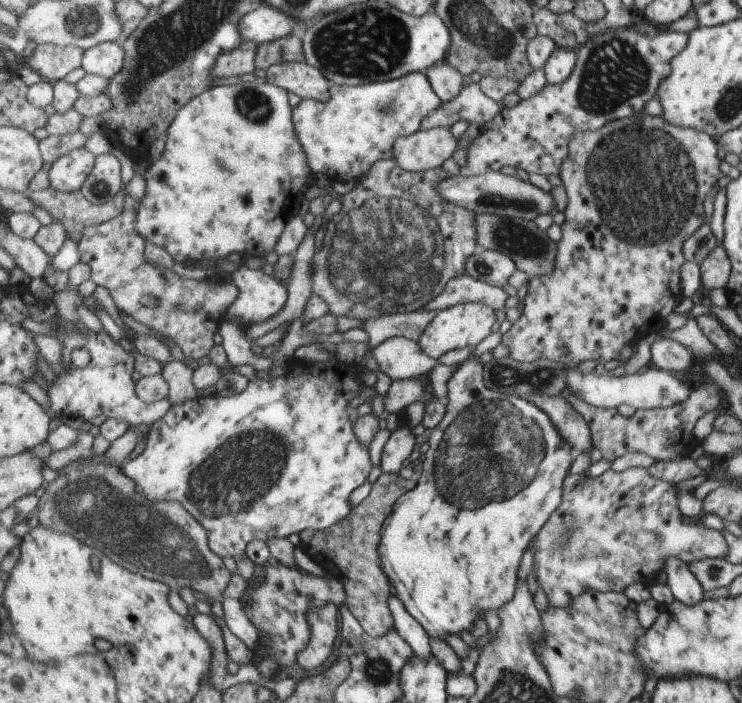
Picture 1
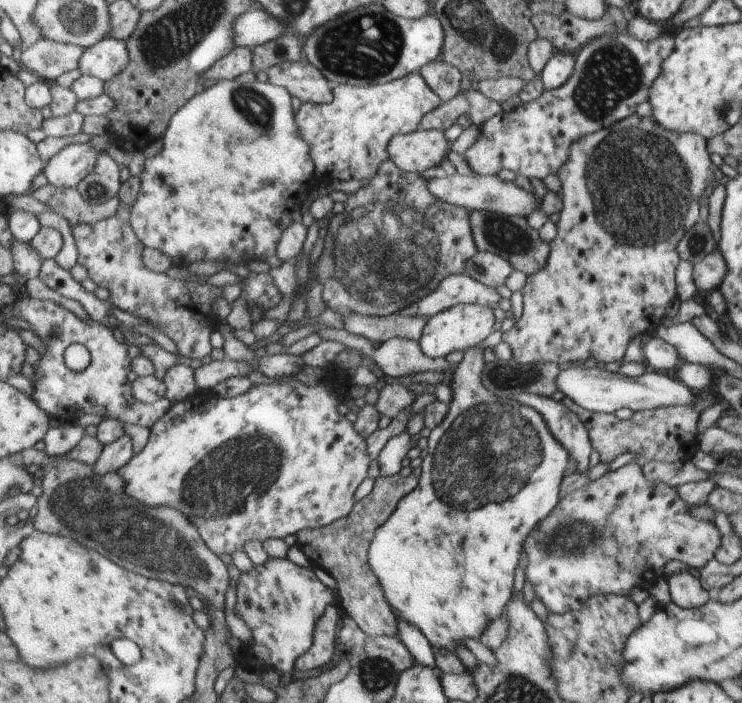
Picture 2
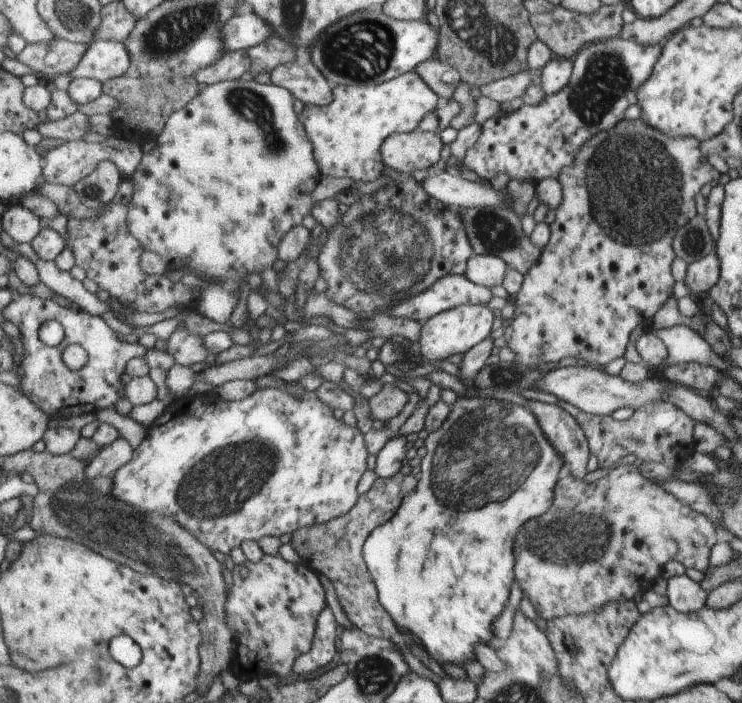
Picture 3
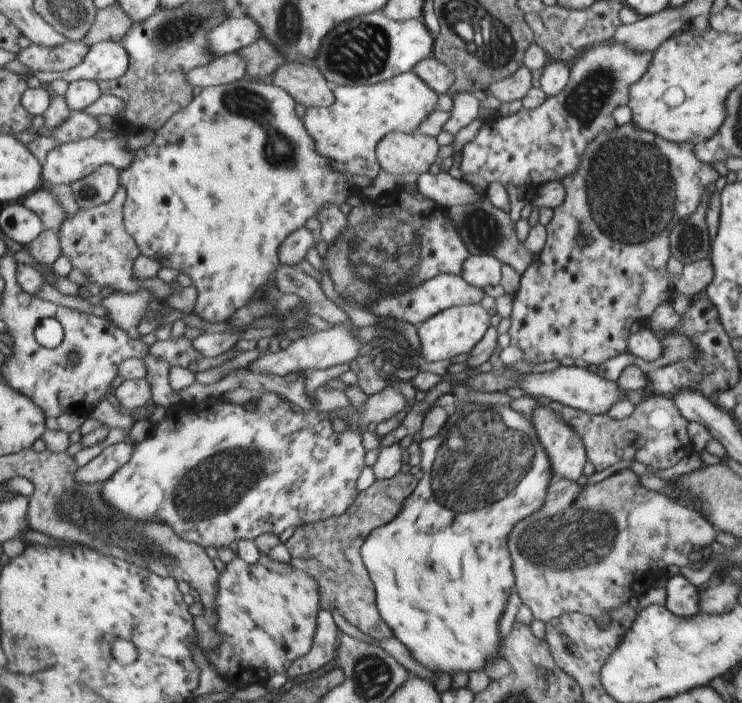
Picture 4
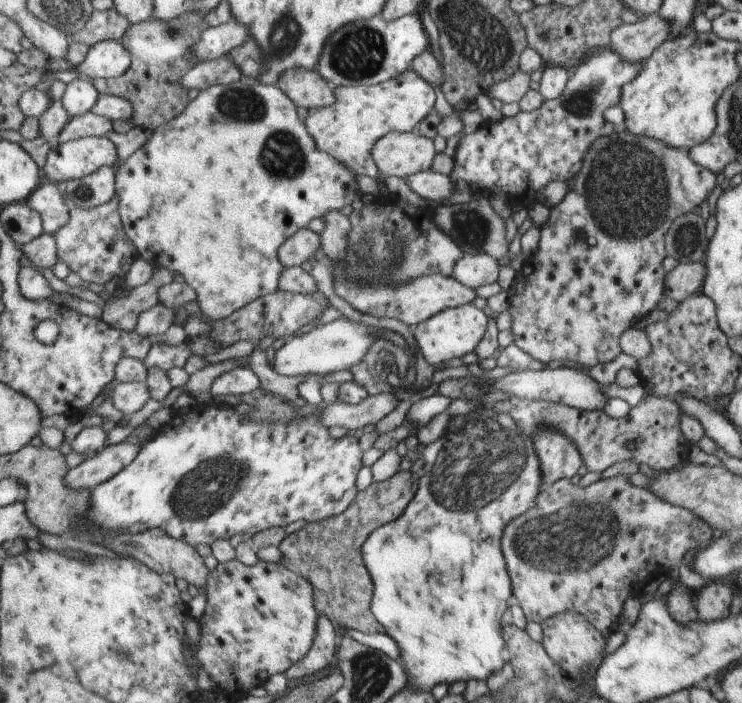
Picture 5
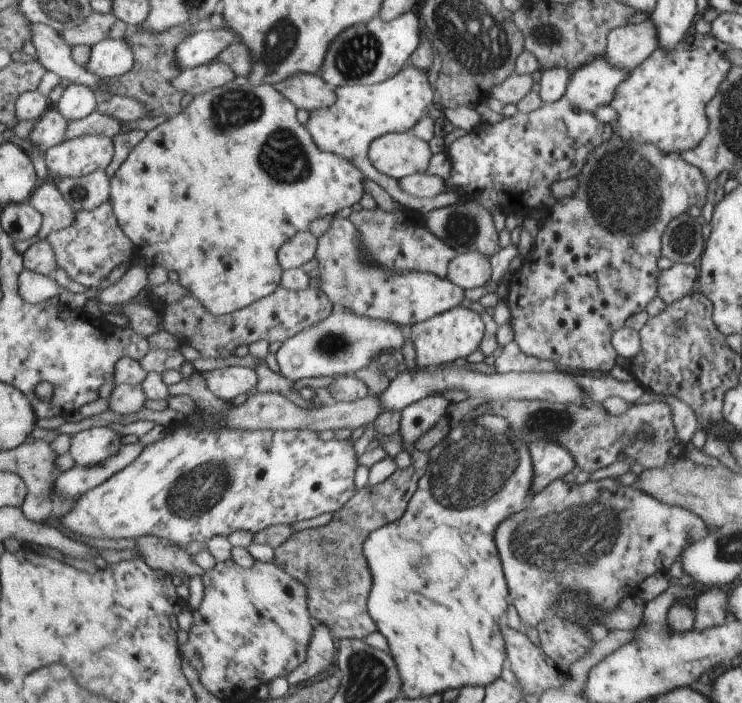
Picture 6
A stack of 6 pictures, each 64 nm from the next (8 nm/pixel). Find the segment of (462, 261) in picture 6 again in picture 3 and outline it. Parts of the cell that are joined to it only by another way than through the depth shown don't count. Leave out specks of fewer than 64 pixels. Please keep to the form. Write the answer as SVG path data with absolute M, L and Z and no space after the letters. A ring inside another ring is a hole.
M488 253L473 254L466 261L466 271L463 275L472 284L491 288L491 286L501 285L503 274L505 274L505 262L501 262L501 258Z

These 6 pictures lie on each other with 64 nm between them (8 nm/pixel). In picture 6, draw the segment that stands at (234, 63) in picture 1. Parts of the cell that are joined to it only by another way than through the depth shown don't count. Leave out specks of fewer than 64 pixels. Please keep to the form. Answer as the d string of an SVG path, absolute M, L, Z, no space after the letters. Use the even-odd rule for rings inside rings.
M214 60L183 71L180 76L175 78L173 86L178 92L195 97L230 83L234 77L234 73L225 64Z

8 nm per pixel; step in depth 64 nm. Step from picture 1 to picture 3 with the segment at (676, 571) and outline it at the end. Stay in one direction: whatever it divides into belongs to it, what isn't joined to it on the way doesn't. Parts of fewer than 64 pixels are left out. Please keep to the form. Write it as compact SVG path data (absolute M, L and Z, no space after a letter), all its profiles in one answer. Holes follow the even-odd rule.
M683 574L666 580L664 602L677 613L688 614L704 606L707 592Z

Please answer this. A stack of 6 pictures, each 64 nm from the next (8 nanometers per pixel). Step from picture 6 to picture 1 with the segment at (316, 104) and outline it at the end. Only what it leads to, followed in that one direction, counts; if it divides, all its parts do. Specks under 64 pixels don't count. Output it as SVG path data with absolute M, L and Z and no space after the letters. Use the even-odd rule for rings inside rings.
M305 60L272 66L263 80L297 95L300 99L315 100L316 102L330 100L330 92L327 92L327 80L313 65L306 64Z

